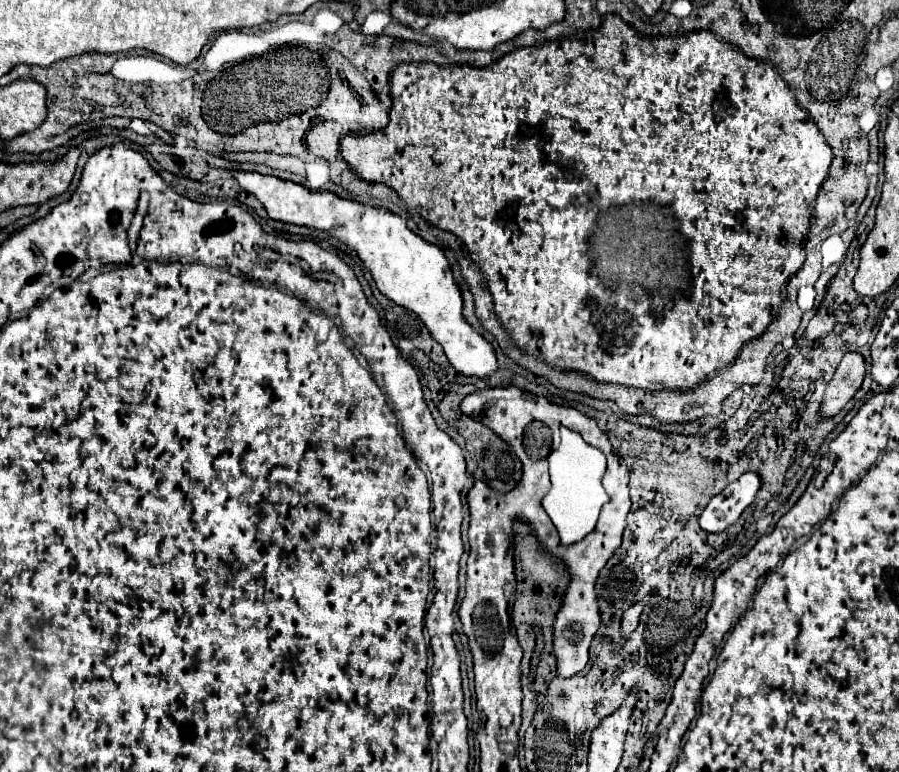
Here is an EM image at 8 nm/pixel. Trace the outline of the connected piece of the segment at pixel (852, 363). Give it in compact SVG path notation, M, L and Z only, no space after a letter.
M856 351L846 353L832 377L832 381L826 387L826 393L820 401L820 409L816 413L818 419L832 419L840 413L840 409L854 397L854 393L860 389L862 379L866 373L864 357Z

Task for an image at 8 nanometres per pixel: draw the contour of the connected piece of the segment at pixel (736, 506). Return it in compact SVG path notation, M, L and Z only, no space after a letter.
M744 473L738 481L728 483L704 507L698 519L700 527L708 533L722 533L754 501L758 489L760 489L760 477L756 473Z

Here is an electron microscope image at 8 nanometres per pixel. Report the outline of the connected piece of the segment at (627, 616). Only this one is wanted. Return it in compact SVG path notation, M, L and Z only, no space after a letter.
M638 601L628 609L630 613L624 613L624 617L622 617L622 633L624 635L630 635L638 627L638 621L640 621L640 615L642 615L644 607L646 607L646 603Z

